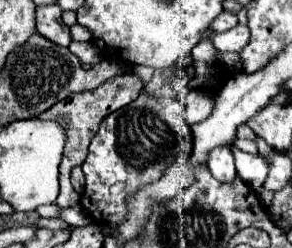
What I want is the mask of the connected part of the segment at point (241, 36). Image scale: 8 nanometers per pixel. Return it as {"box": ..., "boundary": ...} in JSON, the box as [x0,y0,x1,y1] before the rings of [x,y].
{"box":[201,25,249,51],"boundary":[[[235,25],[229,31],[215,33],[211,27],[207,27],[205,31],[201,31],[201,39],[209,39],[219,51],[241,51],[241,47],[245,47],[245,43],[249,41],[249,29],[247,25]]]}

